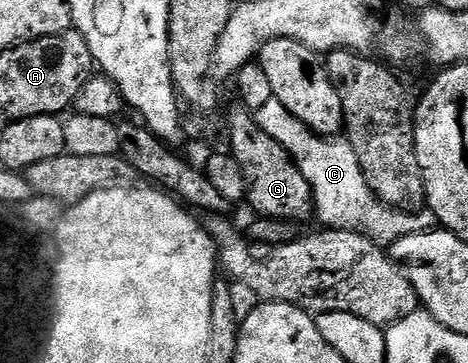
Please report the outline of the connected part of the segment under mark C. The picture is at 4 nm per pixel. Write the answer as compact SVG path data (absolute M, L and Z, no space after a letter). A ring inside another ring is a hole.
M274 99L256 109L255 119L268 136L275 138L279 146L288 150L289 157L311 186L316 219L321 219L326 229L358 232L365 239L372 240L374 245L388 246L399 242L399 238L438 227L437 215L427 206L420 210L402 210L390 208L377 199L377 195L363 178L359 158L355 158L355 150L349 145L348 139L318 136Z

